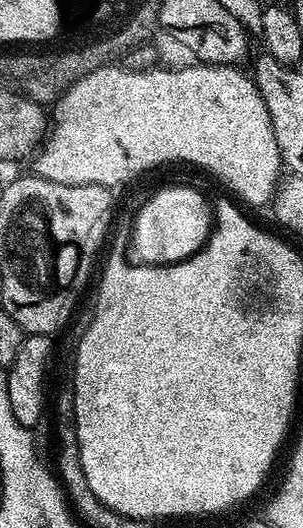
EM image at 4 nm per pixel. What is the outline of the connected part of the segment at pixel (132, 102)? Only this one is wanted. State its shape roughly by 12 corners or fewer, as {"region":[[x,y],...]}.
{"region":[[112,63],[53,105],[33,171],[117,184],[183,160],[243,205],[284,165],[233,64]]}

